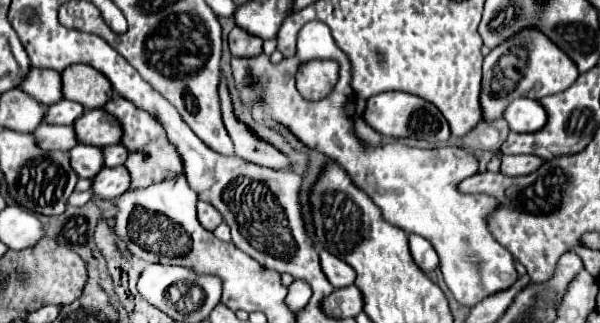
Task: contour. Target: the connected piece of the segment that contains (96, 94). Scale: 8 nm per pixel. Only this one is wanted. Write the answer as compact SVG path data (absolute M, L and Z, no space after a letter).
M77 64L69 66L61 74L63 78L63 96L67 100L79 102L85 108L103 108L105 102L113 96L111 82L91 66Z

